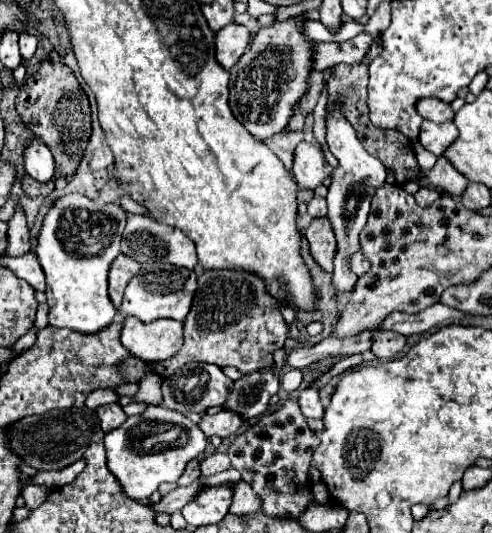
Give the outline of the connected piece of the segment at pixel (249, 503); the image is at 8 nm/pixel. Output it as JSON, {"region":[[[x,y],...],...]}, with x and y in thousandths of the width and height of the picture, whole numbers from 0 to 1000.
{"region":[[[488,901],[482,906],[463,906],[476,921],[476,940],[467,951],[467,962],[476,966],[504,966],[528,959],[528,932],[512,921],[512,914],[500,902]]]}

